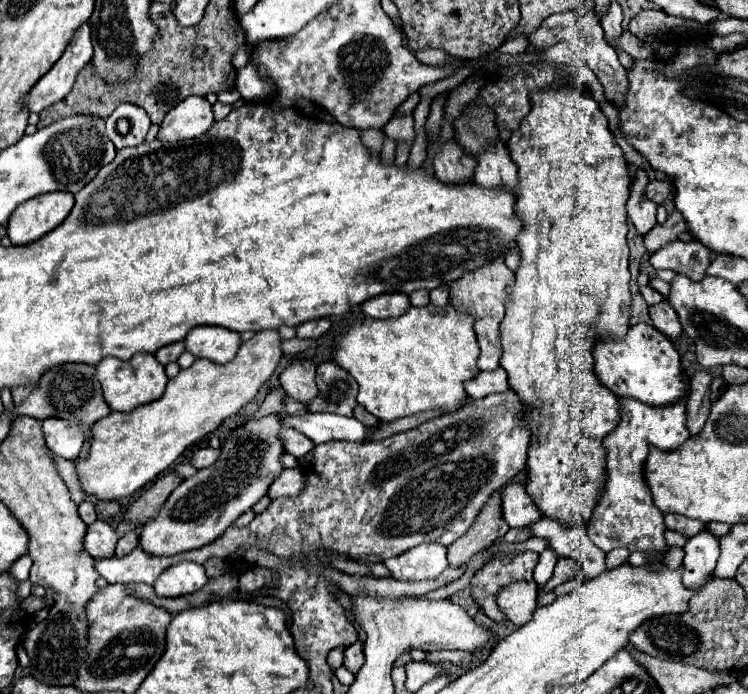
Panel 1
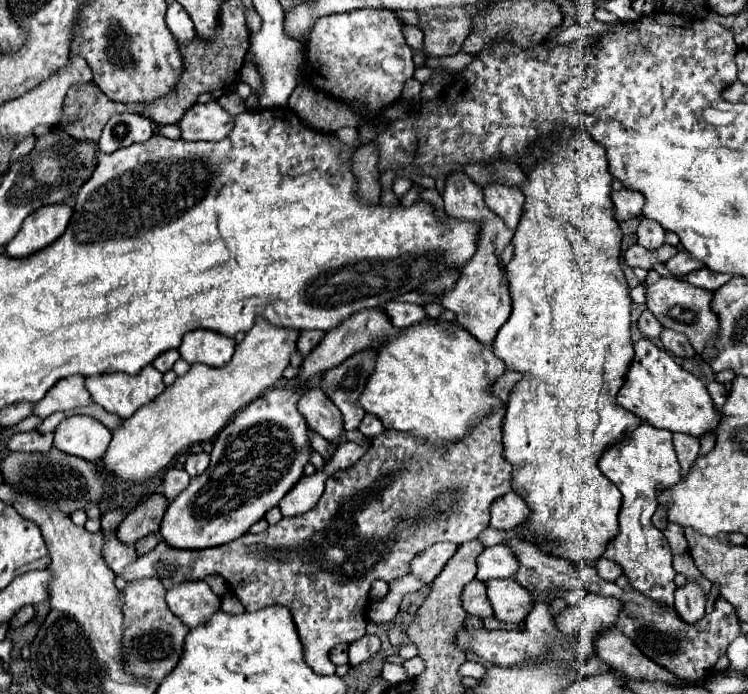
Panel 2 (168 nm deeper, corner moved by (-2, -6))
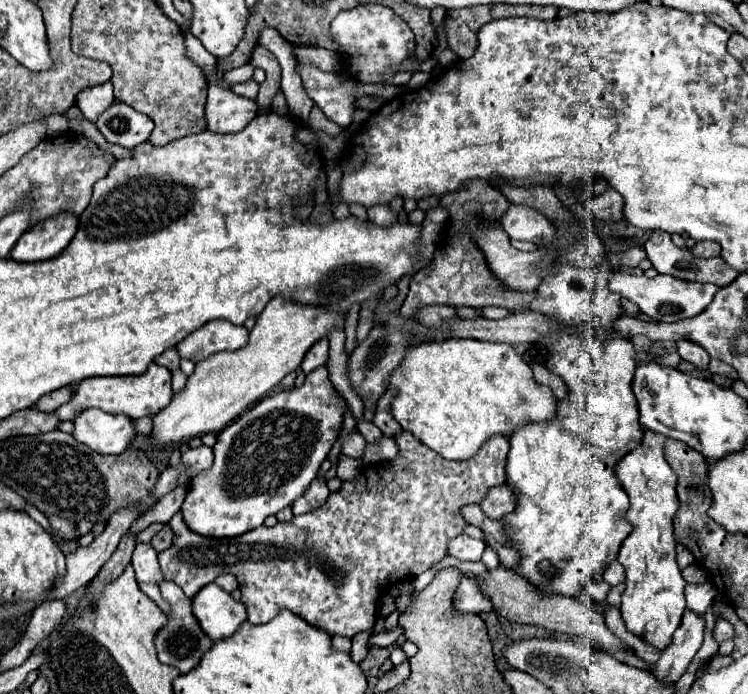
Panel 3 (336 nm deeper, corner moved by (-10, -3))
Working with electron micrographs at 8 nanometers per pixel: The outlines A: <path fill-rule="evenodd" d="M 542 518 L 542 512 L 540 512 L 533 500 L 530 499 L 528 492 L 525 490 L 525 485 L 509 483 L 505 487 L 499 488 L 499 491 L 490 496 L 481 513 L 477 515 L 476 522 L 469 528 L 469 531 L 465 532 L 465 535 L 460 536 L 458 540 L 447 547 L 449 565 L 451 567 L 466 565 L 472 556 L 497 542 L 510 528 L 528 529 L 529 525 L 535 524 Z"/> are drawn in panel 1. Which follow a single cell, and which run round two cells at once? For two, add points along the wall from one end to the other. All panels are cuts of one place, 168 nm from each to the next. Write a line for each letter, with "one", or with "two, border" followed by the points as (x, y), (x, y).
A: two, border (503, 488), (500, 496), (500, 512), (502, 518), (510, 527)

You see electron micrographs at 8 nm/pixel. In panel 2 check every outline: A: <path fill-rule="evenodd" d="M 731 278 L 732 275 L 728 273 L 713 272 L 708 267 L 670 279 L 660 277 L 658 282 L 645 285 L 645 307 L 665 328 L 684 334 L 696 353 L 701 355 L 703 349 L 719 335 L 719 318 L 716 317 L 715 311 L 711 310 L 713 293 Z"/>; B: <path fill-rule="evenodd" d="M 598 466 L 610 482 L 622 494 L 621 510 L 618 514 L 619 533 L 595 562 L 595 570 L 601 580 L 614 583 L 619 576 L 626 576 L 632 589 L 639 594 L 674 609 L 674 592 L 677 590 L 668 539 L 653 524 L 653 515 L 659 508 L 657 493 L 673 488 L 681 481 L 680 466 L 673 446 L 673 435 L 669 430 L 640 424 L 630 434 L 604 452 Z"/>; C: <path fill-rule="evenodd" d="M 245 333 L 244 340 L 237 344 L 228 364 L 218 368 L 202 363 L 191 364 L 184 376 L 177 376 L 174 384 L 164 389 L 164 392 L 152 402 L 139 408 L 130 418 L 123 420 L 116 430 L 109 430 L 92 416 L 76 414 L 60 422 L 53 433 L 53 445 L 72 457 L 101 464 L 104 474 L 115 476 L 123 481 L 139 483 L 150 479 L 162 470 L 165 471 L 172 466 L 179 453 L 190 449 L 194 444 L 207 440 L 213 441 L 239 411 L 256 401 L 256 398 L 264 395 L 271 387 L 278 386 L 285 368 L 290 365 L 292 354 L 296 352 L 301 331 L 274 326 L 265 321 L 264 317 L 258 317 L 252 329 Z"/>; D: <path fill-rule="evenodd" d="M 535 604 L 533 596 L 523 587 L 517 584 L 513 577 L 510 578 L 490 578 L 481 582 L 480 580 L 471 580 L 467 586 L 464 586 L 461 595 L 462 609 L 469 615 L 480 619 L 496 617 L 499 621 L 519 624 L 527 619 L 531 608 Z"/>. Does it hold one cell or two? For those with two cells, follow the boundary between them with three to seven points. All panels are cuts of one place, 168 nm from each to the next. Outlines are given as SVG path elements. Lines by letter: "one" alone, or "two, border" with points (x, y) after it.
A: two, border (677, 278), (703, 287), (712, 293)
B: two, border (603, 557), (605, 556), (615, 561), (623, 574)
C: two, border (113, 431), (107, 448), (100, 458), (100, 463)
D: two, border (485, 582), (485, 591), (493, 616)

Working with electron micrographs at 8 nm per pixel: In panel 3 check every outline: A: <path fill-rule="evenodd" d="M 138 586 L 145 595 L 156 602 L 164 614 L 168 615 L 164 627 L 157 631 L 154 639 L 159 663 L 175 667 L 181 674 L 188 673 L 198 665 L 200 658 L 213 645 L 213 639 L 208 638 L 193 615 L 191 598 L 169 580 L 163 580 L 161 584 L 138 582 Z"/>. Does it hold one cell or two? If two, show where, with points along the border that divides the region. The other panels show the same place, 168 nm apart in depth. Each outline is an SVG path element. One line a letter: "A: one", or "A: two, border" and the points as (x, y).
A: two, border (159, 584), (161, 596), (168, 604), (168, 614)

